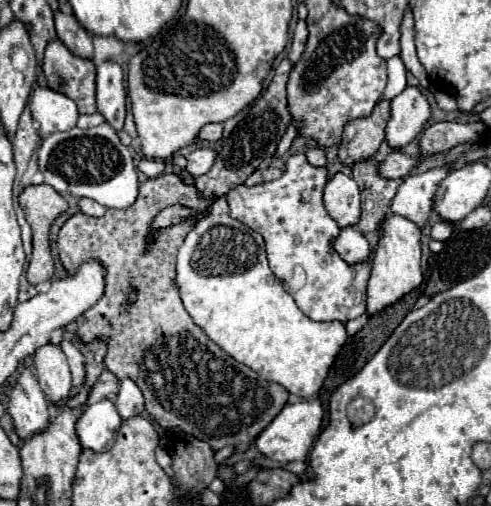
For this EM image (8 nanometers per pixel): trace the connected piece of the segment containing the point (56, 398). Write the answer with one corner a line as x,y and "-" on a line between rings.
44,344
34,352
34,370
44,390
46,398
52,402
60,402
62,398
70,396
72,380
68,370
68,360
64,352
56,344

